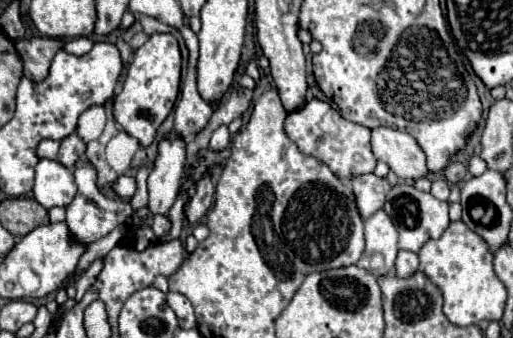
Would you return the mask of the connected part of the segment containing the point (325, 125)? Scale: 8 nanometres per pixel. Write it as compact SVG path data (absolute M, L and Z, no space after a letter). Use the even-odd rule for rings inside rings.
M313 97L301 109L291 111L285 119L285 133L301 153L323 161L339 179L353 179L365 173L373 173L375 169L377 159L371 153L371 131L341 117L339 109L329 101Z

